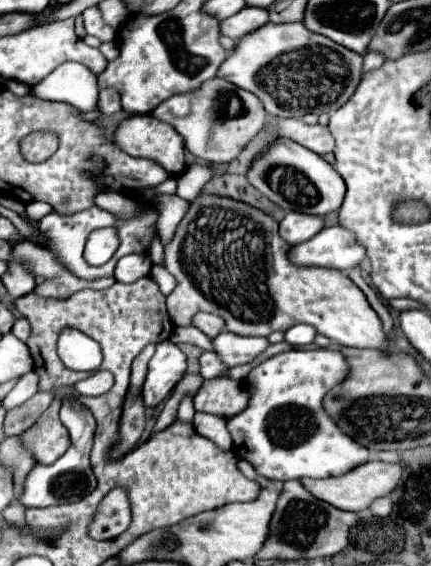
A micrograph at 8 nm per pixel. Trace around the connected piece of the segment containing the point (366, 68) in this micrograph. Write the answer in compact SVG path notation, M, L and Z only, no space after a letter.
M367 53L367 55L365 55L365 61L363 61L363 73L369 73L369 71L373 71L373 69L379 69L381 65L383 65L381 55L377 55L377 53Z

